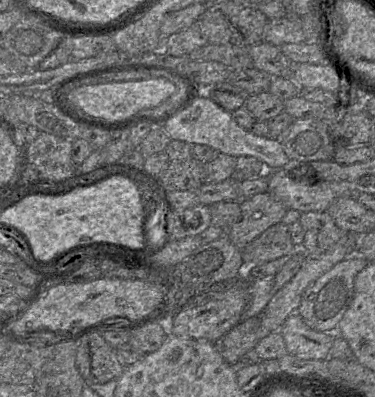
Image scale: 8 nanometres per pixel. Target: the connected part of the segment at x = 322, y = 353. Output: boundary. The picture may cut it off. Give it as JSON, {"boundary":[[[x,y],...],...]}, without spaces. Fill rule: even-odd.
{"boundary":[[[297,312],[287,317],[279,331],[283,336],[287,353],[304,360],[328,359],[336,337],[336,332],[312,329]]]}

